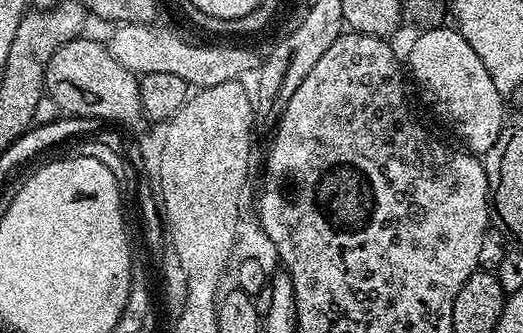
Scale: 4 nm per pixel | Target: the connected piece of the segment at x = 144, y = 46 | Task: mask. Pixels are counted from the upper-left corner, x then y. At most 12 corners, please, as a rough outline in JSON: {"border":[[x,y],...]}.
{"border":[[157,23],[116,26],[111,55],[138,75],[194,90],[249,69],[250,53],[206,49]]}

